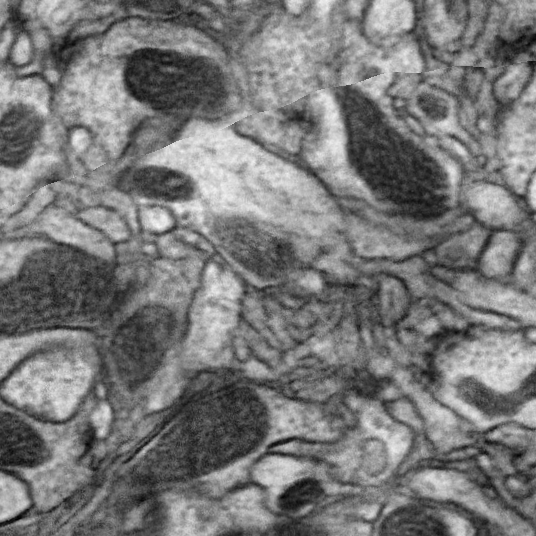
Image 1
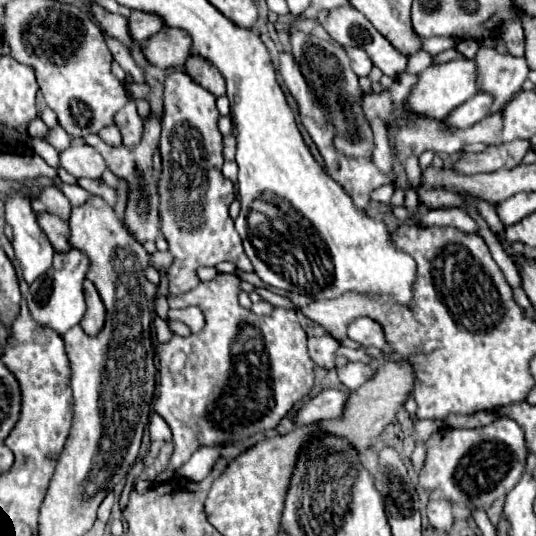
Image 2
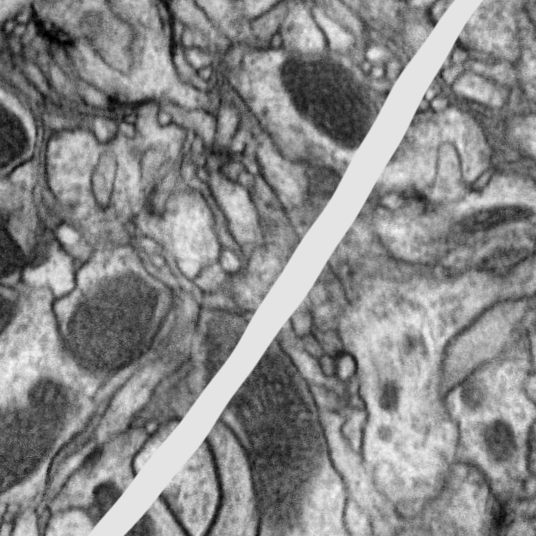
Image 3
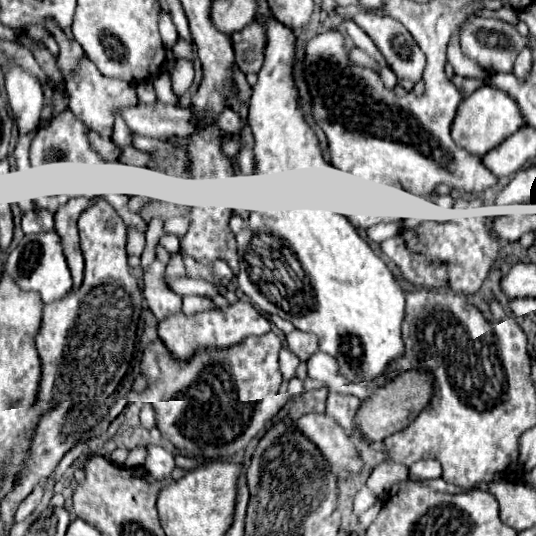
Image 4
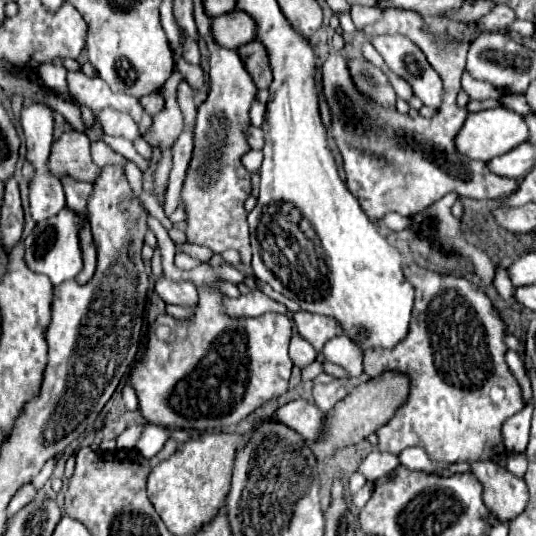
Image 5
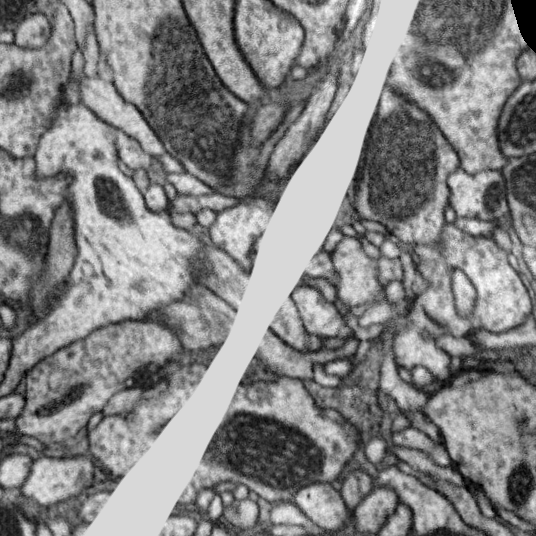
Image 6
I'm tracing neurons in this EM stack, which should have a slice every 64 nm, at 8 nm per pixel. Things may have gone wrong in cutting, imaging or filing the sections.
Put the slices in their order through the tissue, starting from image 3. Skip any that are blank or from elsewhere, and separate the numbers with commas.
3, 6, 1, 4, 5, 2

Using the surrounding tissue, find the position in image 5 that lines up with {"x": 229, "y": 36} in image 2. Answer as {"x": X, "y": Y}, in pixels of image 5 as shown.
{"x": 286, "y": 33}

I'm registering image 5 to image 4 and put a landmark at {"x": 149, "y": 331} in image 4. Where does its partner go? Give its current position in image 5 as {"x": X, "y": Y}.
{"x": 162, "y": 314}

